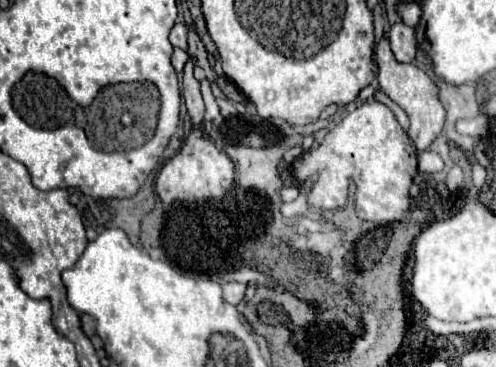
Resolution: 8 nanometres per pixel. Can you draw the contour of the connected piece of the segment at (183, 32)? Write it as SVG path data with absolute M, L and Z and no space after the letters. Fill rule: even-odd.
M175 23L175 27L171 29L171 35L169 35L173 47L179 47L183 51L187 51L187 27L183 23Z

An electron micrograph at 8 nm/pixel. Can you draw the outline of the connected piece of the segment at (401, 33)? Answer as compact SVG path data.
M395 23L389 31L389 45L399 63L411 63L417 53L415 29L403 23Z

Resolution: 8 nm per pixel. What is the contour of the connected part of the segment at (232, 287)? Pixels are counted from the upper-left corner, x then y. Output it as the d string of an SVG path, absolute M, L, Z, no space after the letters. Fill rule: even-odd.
M225 283L223 285L223 299L231 305L239 305L245 293L245 285L243 283Z

